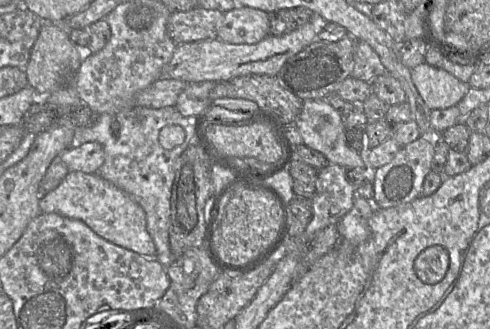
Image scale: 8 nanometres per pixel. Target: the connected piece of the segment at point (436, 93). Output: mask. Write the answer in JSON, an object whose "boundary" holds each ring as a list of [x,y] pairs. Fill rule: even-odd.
{"boundary":[[[426,62],[411,69],[411,79],[419,95],[431,110],[457,106],[470,88],[468,83]]]}

